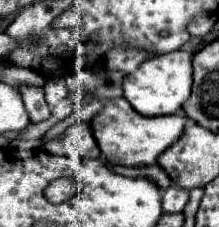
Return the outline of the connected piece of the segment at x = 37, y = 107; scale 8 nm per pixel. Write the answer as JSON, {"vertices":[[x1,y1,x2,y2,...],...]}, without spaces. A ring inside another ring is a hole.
{"vertices":[[21,85,19,93,25,101,25,111,29,113,31,121,45,121,51,117,49,105,43,99,43,87,33,87,33,85]]}

